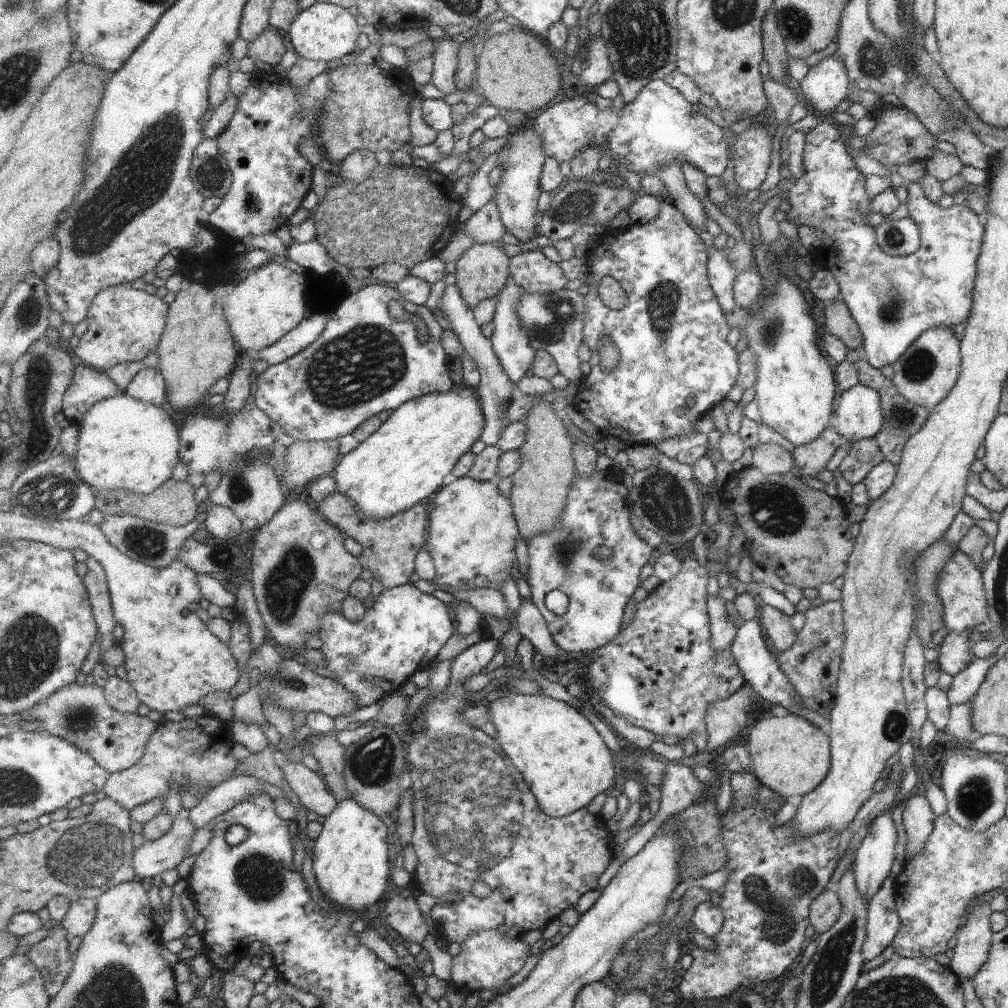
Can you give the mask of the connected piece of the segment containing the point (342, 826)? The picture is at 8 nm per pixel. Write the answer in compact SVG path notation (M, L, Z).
M355 799L341 801L324 820L321 836L314 842L312 868L324 898L346 911L375 906L387 892L391 876L389 831L386 821Z

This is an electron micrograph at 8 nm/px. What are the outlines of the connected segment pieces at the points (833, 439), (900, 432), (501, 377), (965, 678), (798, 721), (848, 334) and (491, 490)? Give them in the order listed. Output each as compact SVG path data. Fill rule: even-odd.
M825 427L815 440L794 448L791 454L793 464L802 476L815 478L817 472L824 470L833 452L845 442L833 428Z
M861 357L860 360L855 361L852 367L856 369L858 384L874 390L880 398L880 409L884 423L881 425L881 430L874 436L873 441L881 451L884 460L897 466L897 463L900 461L900 452L905 442L923 426L928 416L928 410L905 400L900 395L900 392L897 392L892 380L883 377L881 371L874 369L865 358Z
M447 285L442 296L443 314L449 320L449 326L459 338L463 350L467 351L477 362L481 380L477 390L479 392L480 401L483 404L484 415L486 416L485 432L481 435L480 440L489 447L498 444L503 436L504 430L513 422L510 421L511 402L518 395L516 384L511 377L505 372L497 353L495 352L492 340L483 336L480 324L476 321L474 310L465 302L461 296L461 291L457 285Z
M974 658L959 674L952 678L950 687L944 692L949 705L962 705L977 692L987 669L995 660Z
M787 714L782 717L763 715L747 729L745 748L752 762L751 774L761 786L781 798L807 795L827 774L830 765L828 736L804 718Z
M834 300L832 304L826 302L823 309L823 322L825 331L829 335L838 338L849 350L861 350L862 336L858 326L855 324L853 317L850 315L849 309L845 306L842 300Z
M467 476L460 479L450 478L435 495L428 496L427 500L430 527L426 545L436 564L434 584L456 596L473 588L494 588L501 592L503 580L511 576L513 562L517 560L515 546L517 538L521 538L510 497L500 491L497 482L480 481Z

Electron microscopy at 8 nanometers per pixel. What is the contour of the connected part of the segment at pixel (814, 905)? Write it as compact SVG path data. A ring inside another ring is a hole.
M825 888L809 905L809 922L814 932L824 933L838 919L839 913L840 902L834 888Z

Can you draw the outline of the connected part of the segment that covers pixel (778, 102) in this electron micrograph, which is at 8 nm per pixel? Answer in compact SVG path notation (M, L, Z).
M766 78L764 80L764 91L765 96L768 97L772 122L774 124L783 122L787 118L792 105L799 100L794 85L776 83Z

